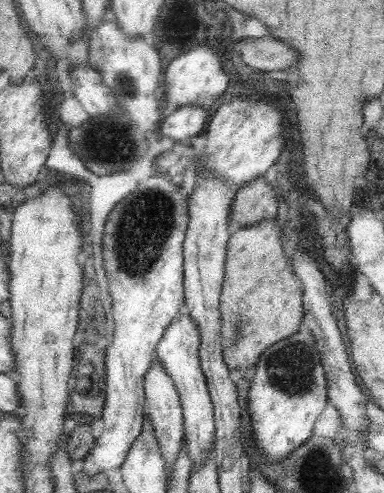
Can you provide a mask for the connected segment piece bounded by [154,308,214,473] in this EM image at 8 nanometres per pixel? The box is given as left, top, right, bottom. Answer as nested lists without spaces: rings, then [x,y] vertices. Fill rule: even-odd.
[[[185,309],[179,310],[174,319],[165,327],[155,348],[154,358],[160,362],[163,372],[170,376],[176,388],[182,409],[182,429],[184,444],[190,460],[190,473],[208,458],[214,439],[212,404],[198,359],[199,333],[195,323],[187,316]]]

